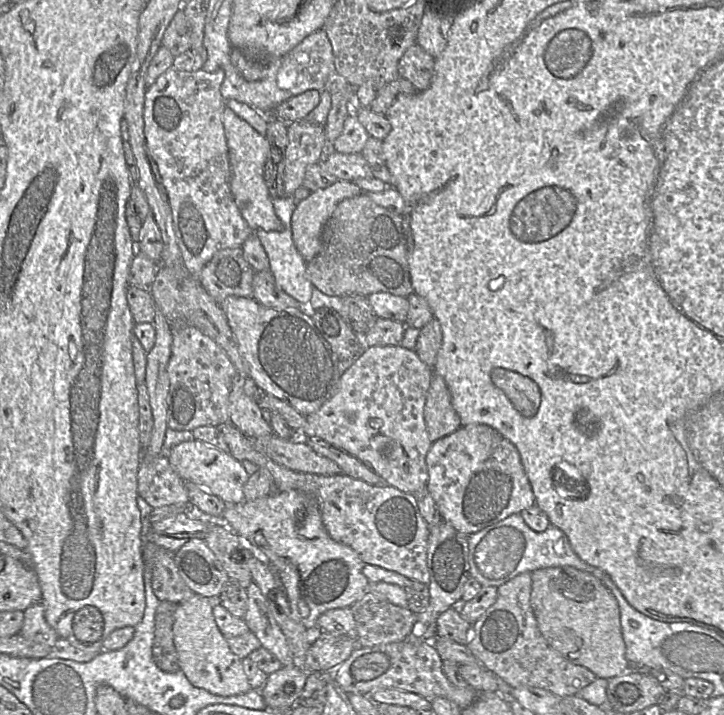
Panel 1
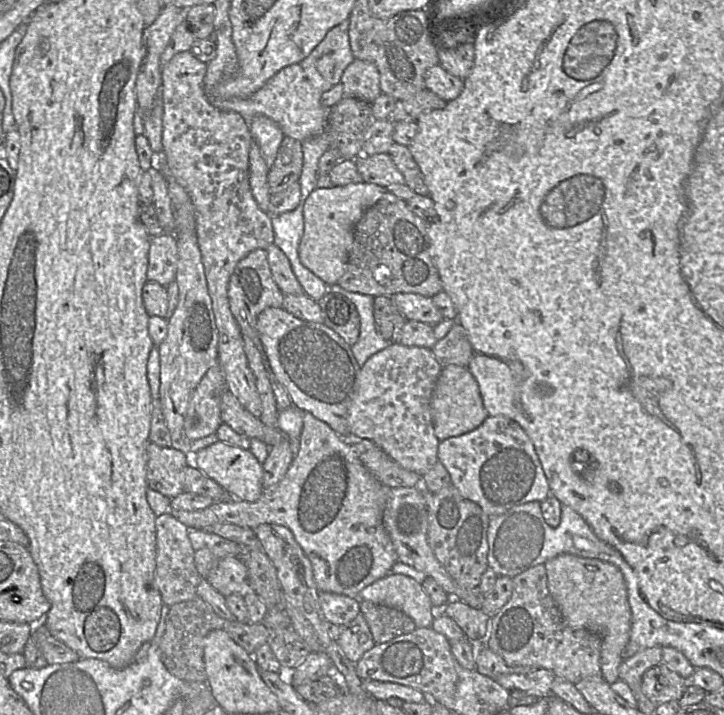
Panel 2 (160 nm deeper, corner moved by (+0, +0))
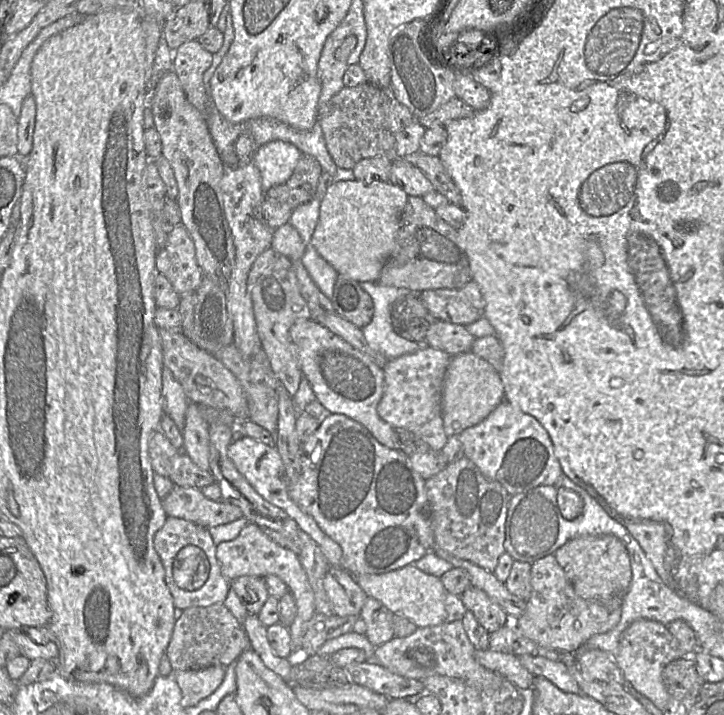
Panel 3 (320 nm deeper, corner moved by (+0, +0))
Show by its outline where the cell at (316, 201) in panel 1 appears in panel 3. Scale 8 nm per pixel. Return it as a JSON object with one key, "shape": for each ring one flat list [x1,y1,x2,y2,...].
{"shape":[[333,182,320,202,319,220,311,244,339,275,357,282,377,282,393,250,408,197,403,189,389,182]]}

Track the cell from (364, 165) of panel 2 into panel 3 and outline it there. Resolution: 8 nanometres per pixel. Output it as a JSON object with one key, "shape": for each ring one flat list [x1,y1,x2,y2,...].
{"shape":[[404,158,392,160,389,183,403,189,408,196,422,197,434,191,422,171]]}

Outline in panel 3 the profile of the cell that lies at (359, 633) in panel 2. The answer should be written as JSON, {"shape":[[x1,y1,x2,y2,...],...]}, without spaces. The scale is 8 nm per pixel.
{"shape":[[367,597,359,618,365,623,365,636,374,647,391,640,394,636,393,613,380,601]]}

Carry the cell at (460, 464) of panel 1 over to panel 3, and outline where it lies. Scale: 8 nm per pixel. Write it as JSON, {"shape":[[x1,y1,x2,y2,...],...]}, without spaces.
{"shape":[[505,399,483,421,465,429,458,436,463,445,464,456,470,459,487,479,500,483,511,497,541,485,558,484,562,469,546,429,536,418]]}

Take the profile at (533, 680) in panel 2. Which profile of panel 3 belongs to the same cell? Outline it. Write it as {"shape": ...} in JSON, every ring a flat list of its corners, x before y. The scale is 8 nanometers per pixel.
{"shape":[[485,649,475,650,474,656,483,667,501,674,517,689,532,687,535,676,522,665,516,655]]}

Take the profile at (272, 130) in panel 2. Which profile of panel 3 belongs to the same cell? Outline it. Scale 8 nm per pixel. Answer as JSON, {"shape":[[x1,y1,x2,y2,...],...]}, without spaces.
{"shape":[[282,140,257,147,253,160,260,172,263,190,267,192,271,187,285,183,302,154,296,146]]}

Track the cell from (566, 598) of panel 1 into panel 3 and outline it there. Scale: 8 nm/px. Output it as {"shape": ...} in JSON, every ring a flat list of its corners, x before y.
{"shape":[[581,536,558,548,554,556,572,584,575,593,583,599,607,602,622,600,632,579,631,563,624,543,616,536]]}

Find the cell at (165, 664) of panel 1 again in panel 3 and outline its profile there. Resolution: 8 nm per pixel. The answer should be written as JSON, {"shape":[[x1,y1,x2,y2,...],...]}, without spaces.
{"shape":[[216,603,188,607,179,613,165,655,173,671,227,667,236,661,247,646,248,639,240,623,222,603]]}

